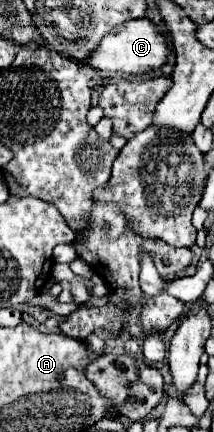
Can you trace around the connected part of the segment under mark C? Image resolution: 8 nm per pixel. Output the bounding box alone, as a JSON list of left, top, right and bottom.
[83,20,167,74]

